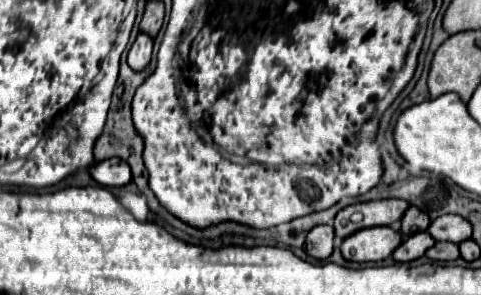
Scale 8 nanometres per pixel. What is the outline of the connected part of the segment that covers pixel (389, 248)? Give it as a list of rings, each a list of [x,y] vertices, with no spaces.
[[[369,227],[351,233],[341,243],[341,253],[347,261],[383,261],[403,241],[403,235],[393,227]]]

